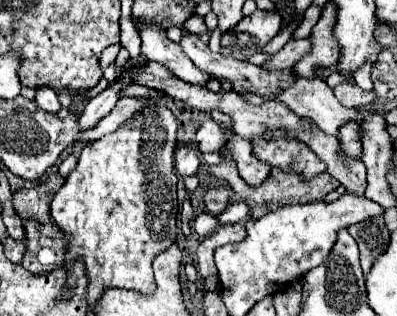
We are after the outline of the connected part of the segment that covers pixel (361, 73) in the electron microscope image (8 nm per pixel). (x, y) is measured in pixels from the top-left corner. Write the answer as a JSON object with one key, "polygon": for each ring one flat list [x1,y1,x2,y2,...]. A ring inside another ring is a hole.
{"polygon":[[378,53,374,54,370,60,362,67,360,70,356,71,354,74,355,82,363,90,370,91,373,89,373,83,371,80,371,69,374,62,378,59]]}

